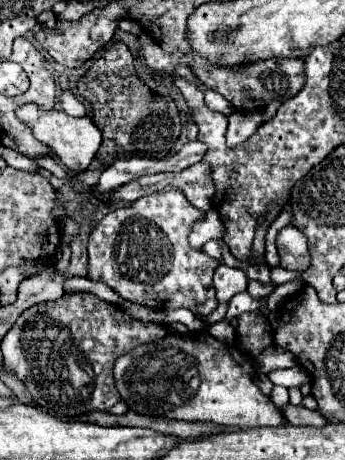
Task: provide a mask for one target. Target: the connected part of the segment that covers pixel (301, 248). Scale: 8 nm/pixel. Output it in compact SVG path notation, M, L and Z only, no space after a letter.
M287 225L285 229L279 231L277 249L279 249L279 257L281 257L279 265L283 269L303 273L311 263L309 243L307 243L305 235L301 231L297 231L297 227L293 227L293 225Z

